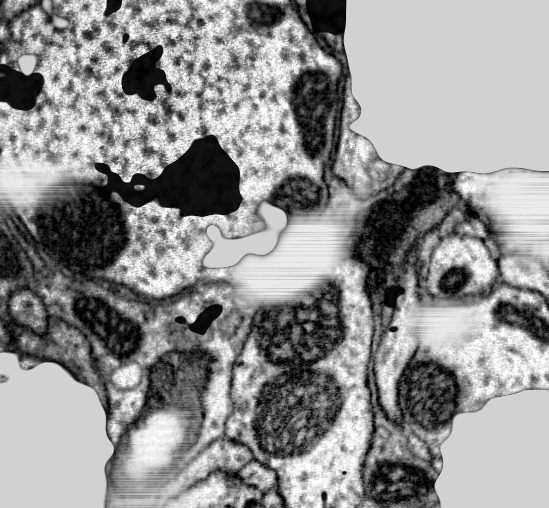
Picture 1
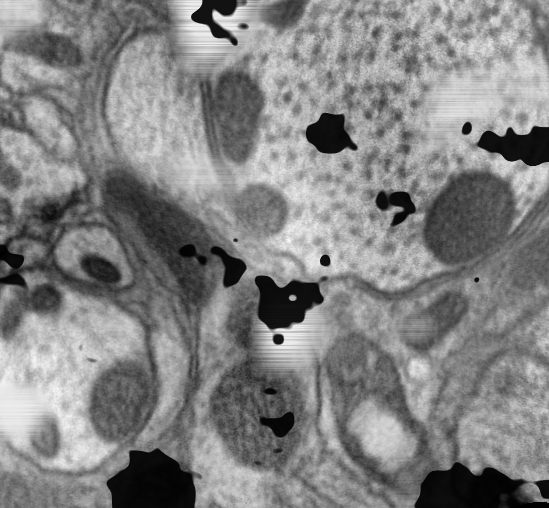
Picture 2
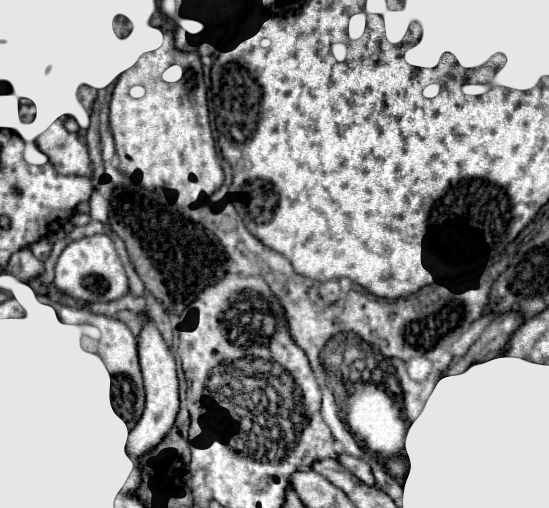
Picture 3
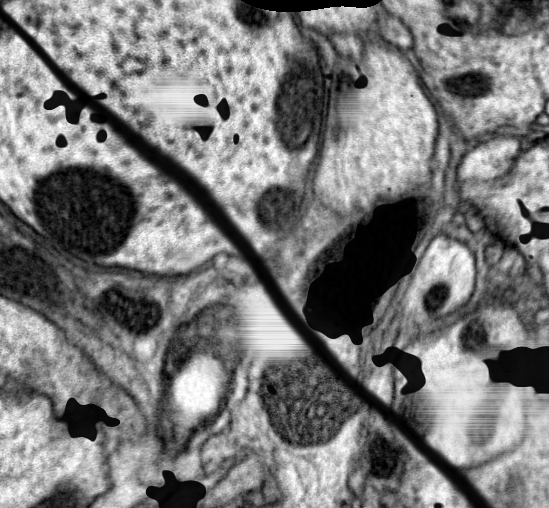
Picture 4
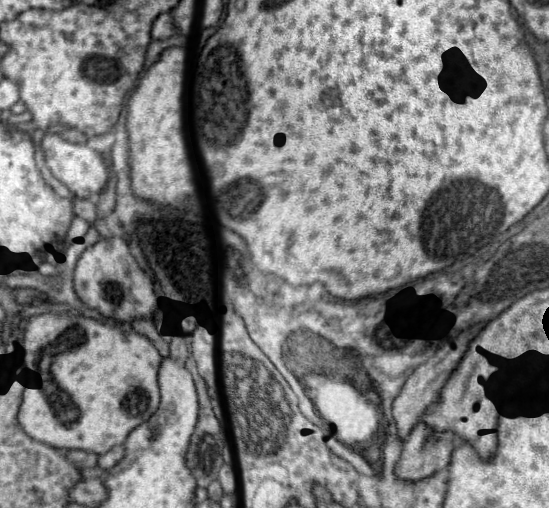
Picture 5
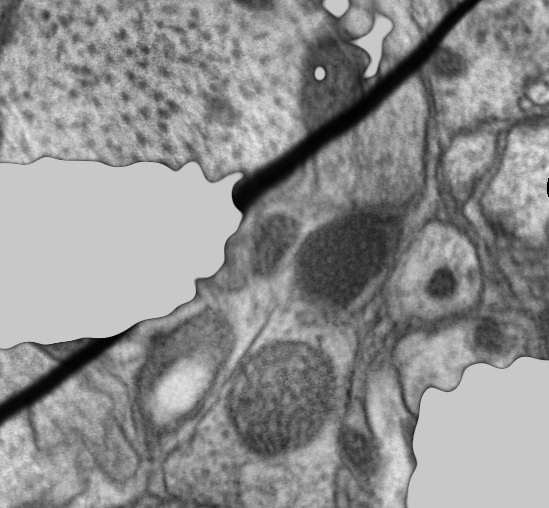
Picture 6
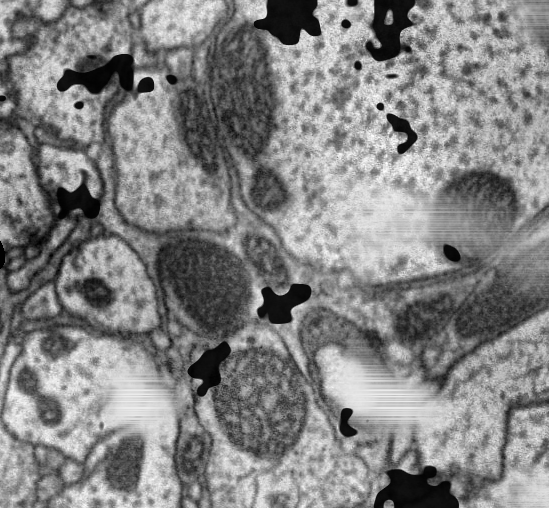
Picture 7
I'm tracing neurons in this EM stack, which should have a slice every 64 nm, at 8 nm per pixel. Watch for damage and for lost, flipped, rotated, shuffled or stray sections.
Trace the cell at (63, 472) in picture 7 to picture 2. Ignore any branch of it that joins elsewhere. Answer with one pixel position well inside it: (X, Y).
(115, 464)

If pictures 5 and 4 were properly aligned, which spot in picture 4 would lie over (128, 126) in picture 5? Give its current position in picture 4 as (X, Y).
(436, 132)

